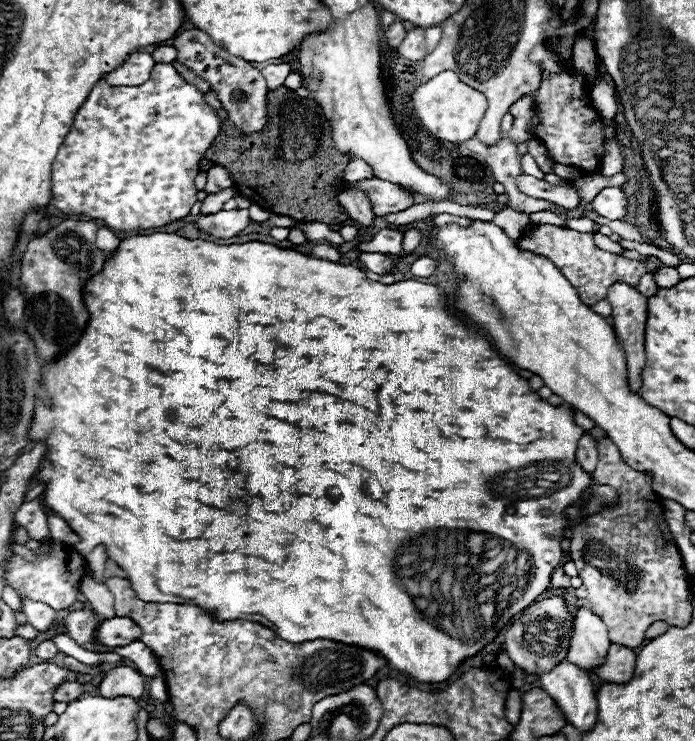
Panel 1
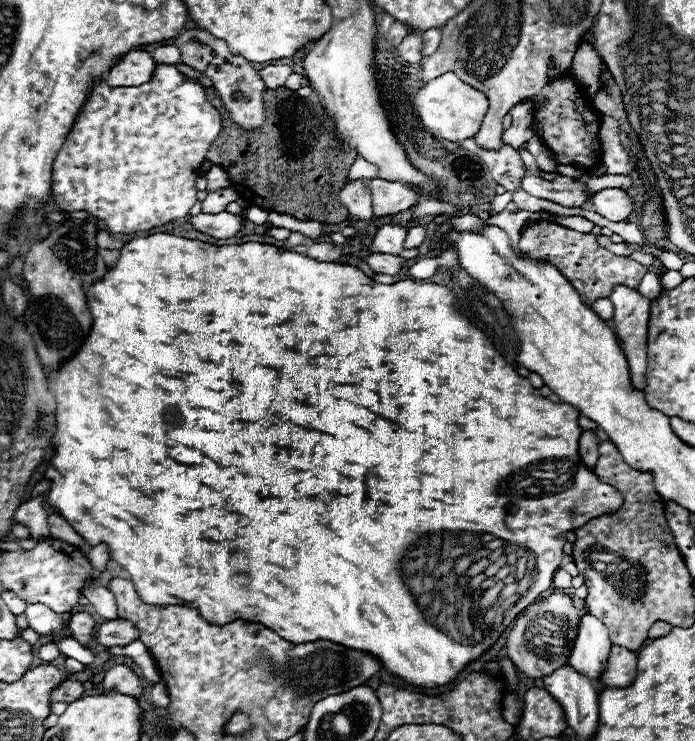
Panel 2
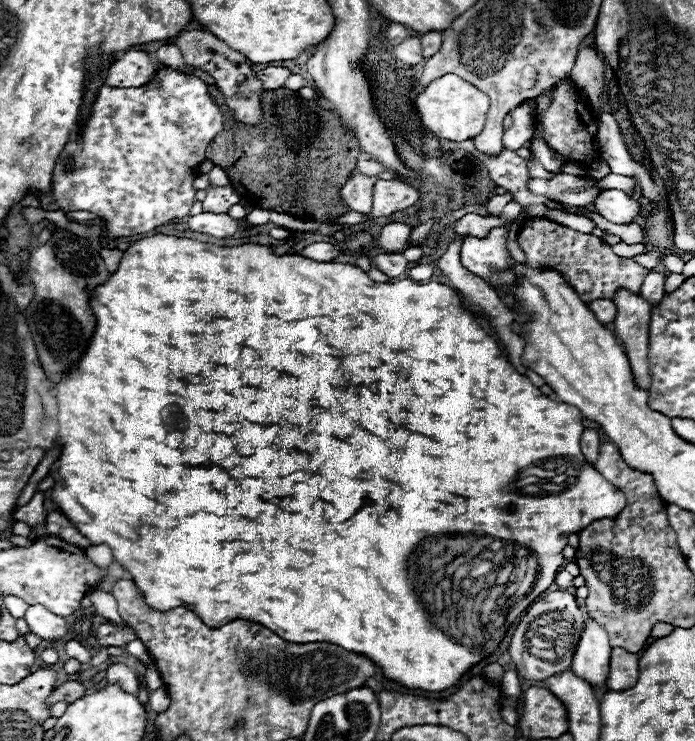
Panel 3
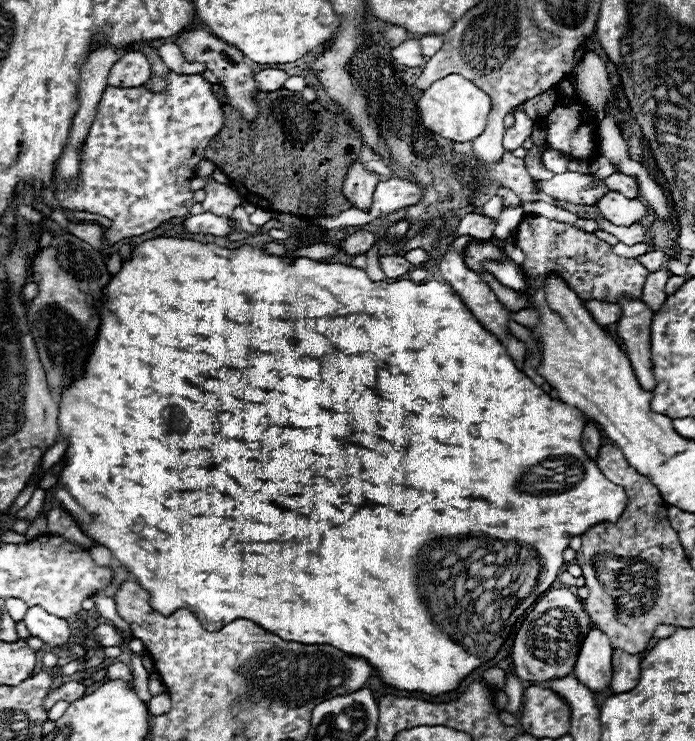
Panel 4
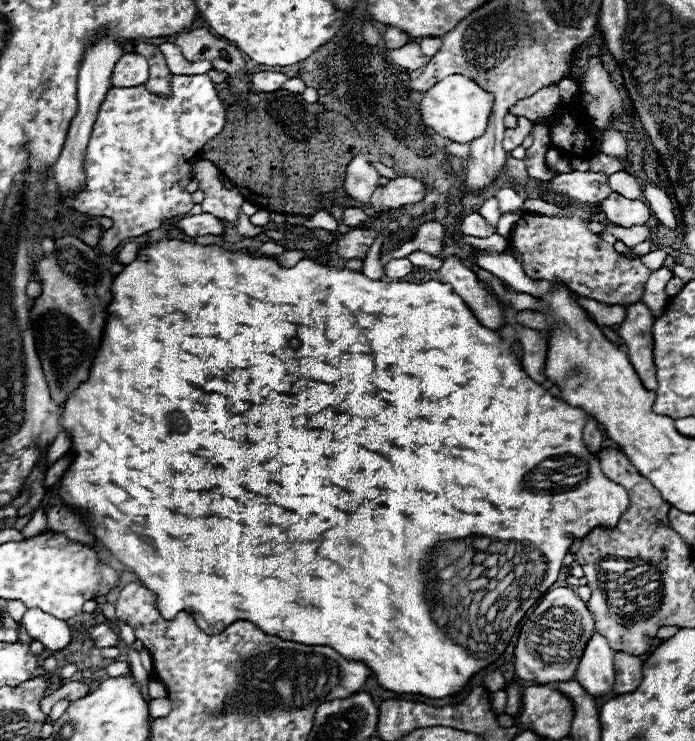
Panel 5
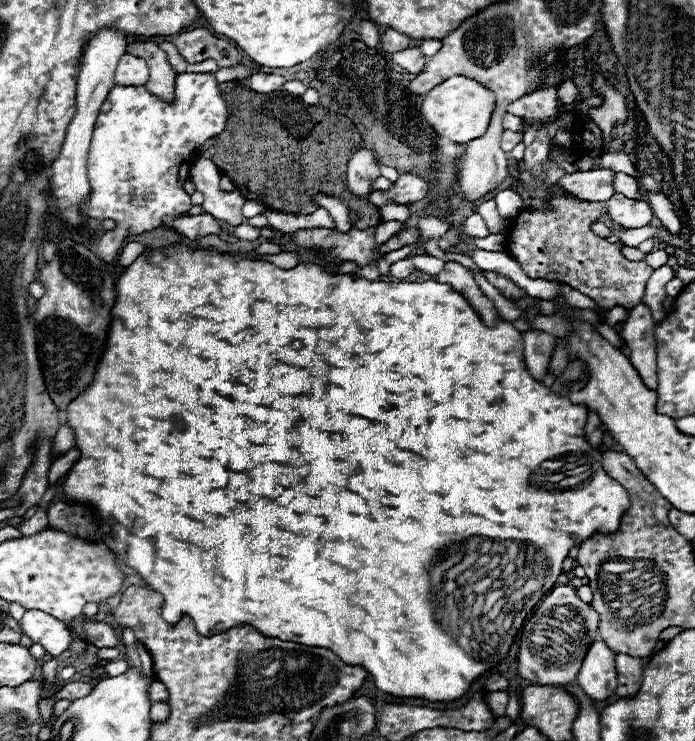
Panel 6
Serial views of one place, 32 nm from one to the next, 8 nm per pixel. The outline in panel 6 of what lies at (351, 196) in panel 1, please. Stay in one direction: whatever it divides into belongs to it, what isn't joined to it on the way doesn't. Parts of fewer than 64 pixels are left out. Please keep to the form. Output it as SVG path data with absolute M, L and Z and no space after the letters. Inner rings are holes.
M358 150L348 162L346 186L354 196L368 200L368 196L372 194L372 184L378 176L378 160L374 160L372 150Z

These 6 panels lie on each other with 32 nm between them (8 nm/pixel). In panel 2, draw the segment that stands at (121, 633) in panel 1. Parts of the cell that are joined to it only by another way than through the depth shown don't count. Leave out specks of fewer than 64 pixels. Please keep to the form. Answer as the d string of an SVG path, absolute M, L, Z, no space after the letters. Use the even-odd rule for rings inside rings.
M124 618L106 620L104 624L100 624L100 628L96 632L96 638L106 648L126 646L126 644L140 638L140 630L130 620L124 620Z

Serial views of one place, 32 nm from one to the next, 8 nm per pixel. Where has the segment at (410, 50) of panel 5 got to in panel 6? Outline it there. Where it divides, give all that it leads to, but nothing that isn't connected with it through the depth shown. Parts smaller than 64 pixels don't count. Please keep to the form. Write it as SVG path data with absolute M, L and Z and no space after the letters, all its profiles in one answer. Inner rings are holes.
M410 46L410 48L404 48L404 50L400 50L400 52L394 52L394 54L392 54L392 62L398 64L398 66L402 66L402 68L408 70L408 72L418 74L418 72L426 66L428 58L420 52L418 46Z

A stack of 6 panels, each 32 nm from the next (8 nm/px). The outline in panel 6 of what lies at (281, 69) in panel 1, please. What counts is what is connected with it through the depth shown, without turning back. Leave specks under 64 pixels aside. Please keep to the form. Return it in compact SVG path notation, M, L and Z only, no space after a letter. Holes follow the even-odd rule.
M264 72L252 74L252 76L246 80L248 88L254 90L254 92L260 92L260 94L268 94L268 92L272 92L272 90L280 90L280 86L282 86L284 82L286 82L284 76L280 76L280 74L264 74Z

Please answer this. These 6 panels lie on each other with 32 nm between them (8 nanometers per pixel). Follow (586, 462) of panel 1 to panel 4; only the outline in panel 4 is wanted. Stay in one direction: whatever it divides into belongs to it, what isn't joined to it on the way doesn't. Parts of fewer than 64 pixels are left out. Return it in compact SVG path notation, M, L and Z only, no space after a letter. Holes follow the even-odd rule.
M588 424L588 426L584 428L584 434L582 434L582 448L584 448L584 452L588 454L588 458L596 460L600 446L602 446L600 430L598 430L594 424Z

